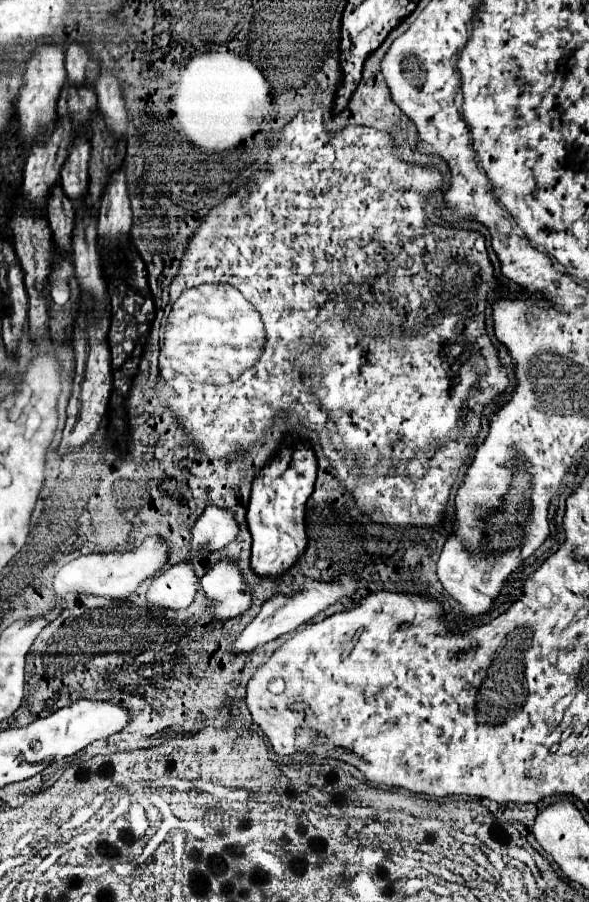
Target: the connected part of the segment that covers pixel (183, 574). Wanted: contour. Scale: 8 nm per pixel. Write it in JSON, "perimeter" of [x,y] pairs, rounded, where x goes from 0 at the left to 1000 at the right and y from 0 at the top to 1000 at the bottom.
{"perimeter":[[[321,622],[301,624],[263,640],[250,655],[250,666],[273,675],[311,675],[324,671],[334,649],[338,644],[331,640],[328,626]]]}

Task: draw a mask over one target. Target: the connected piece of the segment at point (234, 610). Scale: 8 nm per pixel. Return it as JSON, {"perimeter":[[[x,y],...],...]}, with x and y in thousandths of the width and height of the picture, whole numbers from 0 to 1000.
{"perimeter":[[[385,620],[358,626],[351,637],[345,640],[345,655],[348,655],[351,677],[358,682],[358,688],[385,688],[385,686],[392,686],[392,682],[416,680],[423,675],[423,671],[426,671],[423,651],[413,646],[413,640],[409,640],[402,626],[385,622]]]}

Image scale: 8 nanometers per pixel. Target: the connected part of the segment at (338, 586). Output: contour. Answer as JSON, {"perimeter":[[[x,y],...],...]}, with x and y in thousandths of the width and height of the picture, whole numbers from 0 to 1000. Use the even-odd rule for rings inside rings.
{"perimeter":[[[582,637],[576,642],[569,642],[565,646],[545,646],[545,644],[518,644],[518,651],[511,657],[497,660],[497,662],[480,662],[480,660],[467,660],[463,664],[450,666],[440,682],[406,702],[406,706],[399,706],[399,711],[392,713],[392,724],[426,724],[433,717],[450,715],[463,708],[470,708],[480,702],[494,702],[501,697],[508,697],[511,693],[525,691],[531,684],[538,684],[545,677],[552,677],[555,673],[562,673],[565,669],[572,669],[579,662],[589,662],[596,657],[603,657],[606,653],[606,644],[596,637]]]}

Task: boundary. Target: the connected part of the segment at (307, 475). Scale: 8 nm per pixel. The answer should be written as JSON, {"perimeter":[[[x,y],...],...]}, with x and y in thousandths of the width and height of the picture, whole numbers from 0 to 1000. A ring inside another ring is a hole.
{"perimeter":[[[521,491],[480,493],[470,507],[440,522],[419,564],[419,582],[430,595],[426,631],[436,637],[484,637],[521,609],[525,598],[518,591],[518,558],[531,547],[535,527],[538,511],[528,493]]]}

